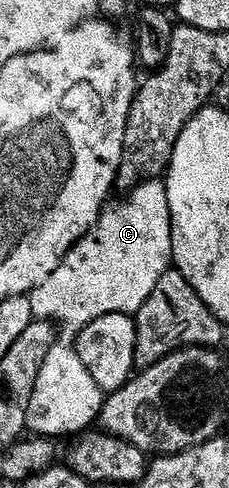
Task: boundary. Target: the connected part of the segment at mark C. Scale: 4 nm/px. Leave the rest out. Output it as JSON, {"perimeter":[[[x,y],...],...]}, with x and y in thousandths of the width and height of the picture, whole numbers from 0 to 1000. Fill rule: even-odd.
{"perimeter":[[[694,369],[624,373],[541,406],[555,406],[541,414],[520,414],[507,422],[472,420],[437,436],[415,465],[297,516],[249,557],[231,557],[214,574],[197,574],[183,586],[144,596],[148,650],[231,656],[271,697],[245,699],[240,715],[214,721],[214,730],[197,730],[197,746],[179,746],[179,770],[162,770],[127,850],[127,881],[140,891],[258,902],[271,889],[345,893],[384,877],[410,875],[397,873],[410,865],[419,871],[450,838],[459,807],[406,770],[389,770],[371,746],[354,746],[345,723],[314,715],[314,703],[345,691],[354,676],[441,648],[507,639],[603,639],[616,623],[651,615],[651,598],[686,590],[686,574],[703,574],[703,566],[751,551],[747,436],[725,379]]]}

